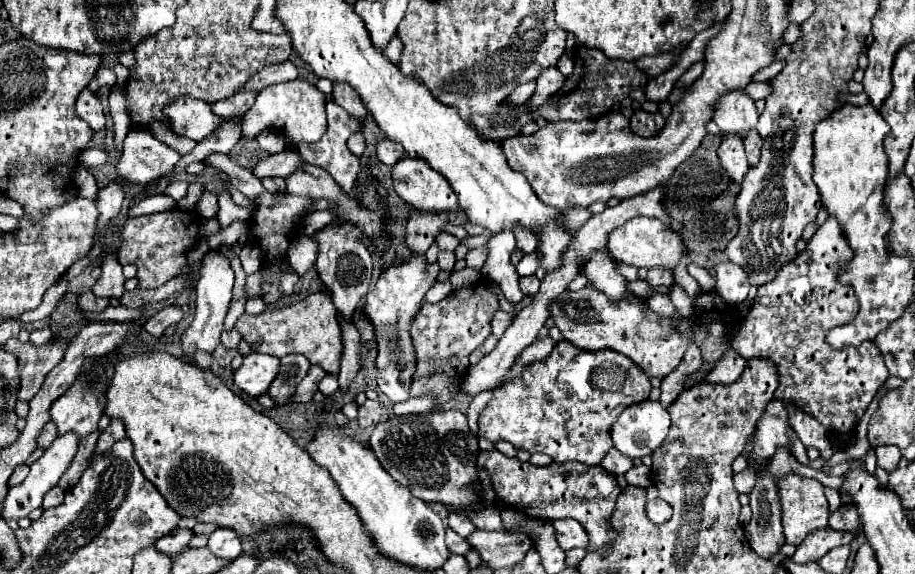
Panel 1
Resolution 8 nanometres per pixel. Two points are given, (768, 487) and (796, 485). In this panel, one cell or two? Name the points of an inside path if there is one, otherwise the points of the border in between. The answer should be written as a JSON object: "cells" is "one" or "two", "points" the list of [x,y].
{"cells":"two","points":[[785,543],[781,523],[782,509],[779,503],[779,481],[789,475],[803,475],[803,477],[809,479],[819,480],[825,486]]}

